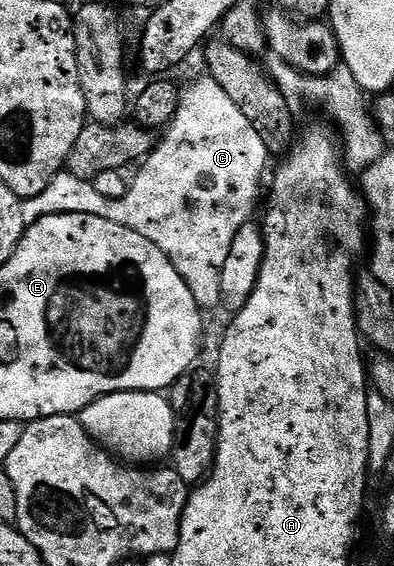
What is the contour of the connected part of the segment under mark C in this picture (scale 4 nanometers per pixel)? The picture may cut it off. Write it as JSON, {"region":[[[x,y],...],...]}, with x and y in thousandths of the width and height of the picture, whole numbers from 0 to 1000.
{"region":[[[536,136],[515,138],[503,141],[500,147],[482,148],[477,155],[472,152],[464,155],[447,212],[414,233],[414,239],[419,237],[416,246],[411,239],[411,244],[378,270],[376,279],[353,290],[350,300],[355,304],[340,313],[332,311],[325,339],[307,352],[264,352],[256,343],[241,339],[241,330],[231,320],[155,306],[137,313],[137,320],[127,320],[127,327],[117,327],[117,334],[107,334],[107,341],[96,341],[96,348],[76,348],[58,353],[56,383],[63,396],[74,396],[94,394],[109,380],[228,376],[239,383],[269,383],[269,390],[289,390],[299,398],[320,398],[320,405],[340,405],[340,412],[360,412],[360,419],[371,419],[371,426],[401,433],[401,440],[411,440],[411,447],[421,447],[421,454],[442,468],[442,475],[452,475],[452,482],[467,491],[472,504],[482,504],[482,518],[492,518],[492,532],[503,532],[510,546],[528,546],[528,542],[548,546],[558,541],[556,505],[574,454],[584,449],[594,419],[604,415],[604,408],[642,385],[640,378],[650,373],[650,350],[660,345],[660,314],[670,309],[670,293],[685,286],[685,276],[675,256],[665,256],[665,242],[655,242],[655,228],[645,228],[645,221],[635,221],[635,214],[624,214],[624,205],[614,201],[614,193],[604,193],[599,180],[584,171],[574,171],[574,163],[563,159],[563,150],[553,150]]]}

